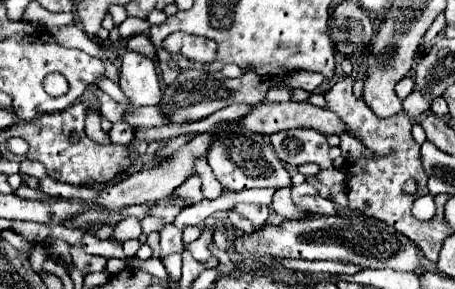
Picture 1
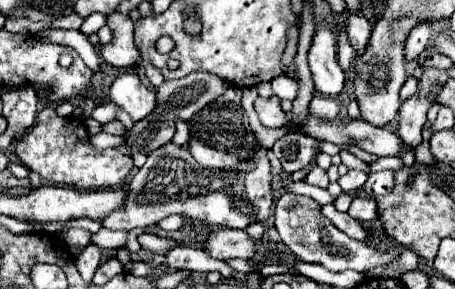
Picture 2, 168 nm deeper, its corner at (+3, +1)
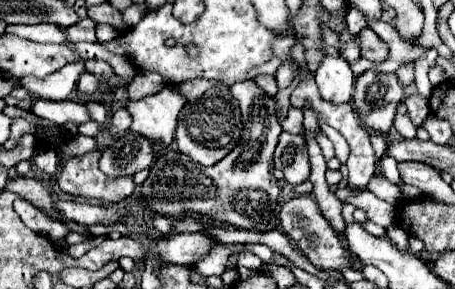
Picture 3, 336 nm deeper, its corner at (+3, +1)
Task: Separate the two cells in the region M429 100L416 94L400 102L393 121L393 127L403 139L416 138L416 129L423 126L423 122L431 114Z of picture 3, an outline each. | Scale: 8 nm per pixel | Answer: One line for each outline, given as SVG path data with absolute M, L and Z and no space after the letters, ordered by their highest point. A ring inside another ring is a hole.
M419 94L409 96L406 100L403 100L403 103L406 105L408 115L416 128L423 126L425 119L432 113L429 100Z
M400 102L397 107L393 127L398 131L397 133L399 133L403 139L412 140L417 137L417 128L414 123L412 123L408 115L407 107L403 102Z

